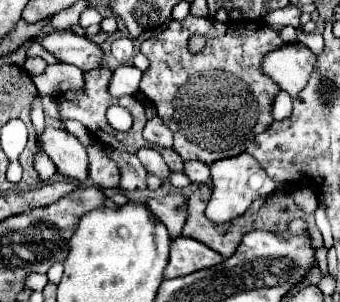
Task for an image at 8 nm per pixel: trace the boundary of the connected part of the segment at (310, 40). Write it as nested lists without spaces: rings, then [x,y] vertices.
[[[298,29],[298,37],[300,37],[300,43],[304,43],[306,47],[310,47],[310,51],[318,57],[320,51],[324,49],[324,41],[322,41],[322,35],[306,35],[302,29]]]

